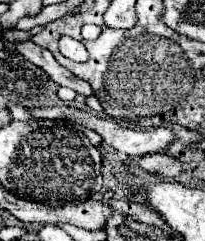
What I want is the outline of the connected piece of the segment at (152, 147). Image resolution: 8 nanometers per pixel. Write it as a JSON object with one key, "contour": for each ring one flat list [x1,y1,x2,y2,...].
{"contour":[[62,105,62,107,30,107,28,113,34,117,34,119,70,119,70,121,76,121,78,125,86,127,86,129,92,129,96,131,102,141,106,145,110,145,112,149,116,149,118,153,122,155,128,155,128,157,142,157,142,155,148,155,148,153,158,153,162,149,166,149,172,139,174,139,174,133,172,129,166,129,166,127,152,127,152,129,146,129,146,131,136,131,136,129,128,129,128,127,122,127,120,123,114,123,112,119,106,119,106,117,98,117,94,113,88,113,88,111,80,111,76,107,68,107,68,105]]}

